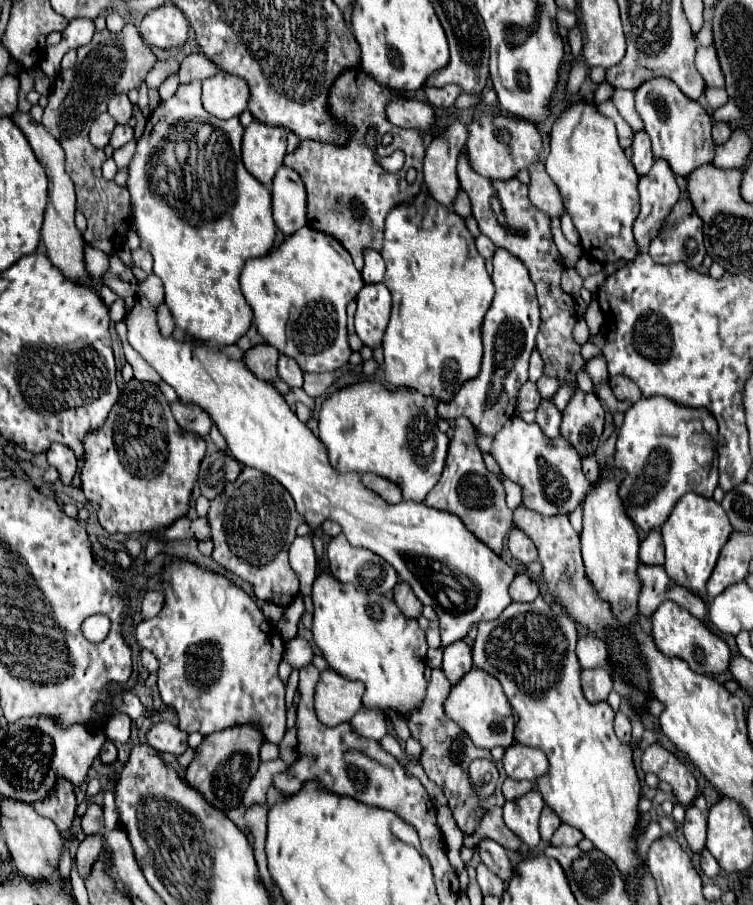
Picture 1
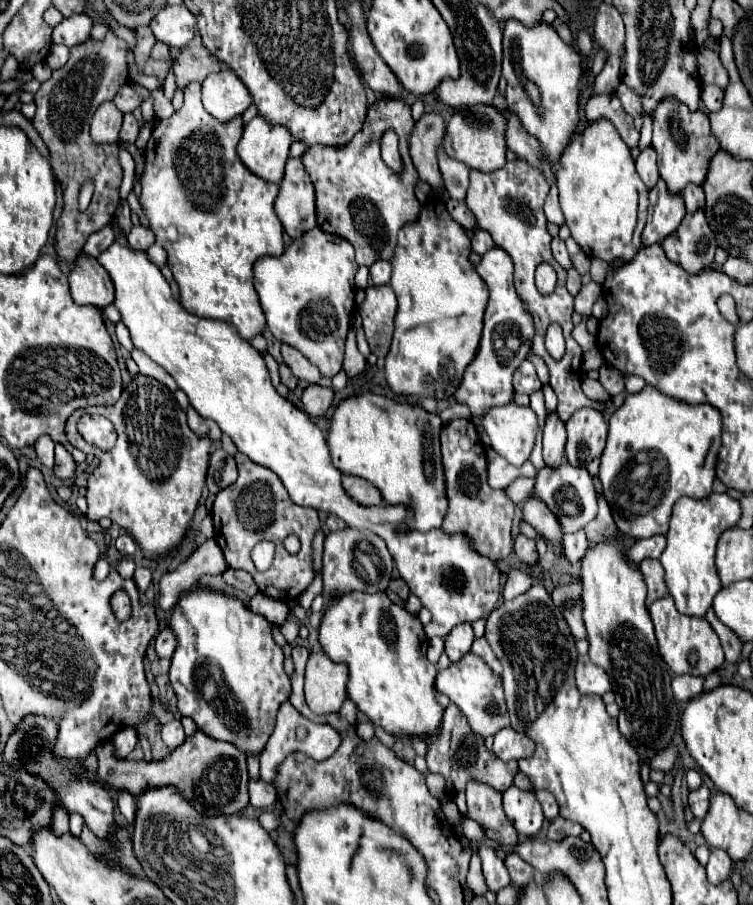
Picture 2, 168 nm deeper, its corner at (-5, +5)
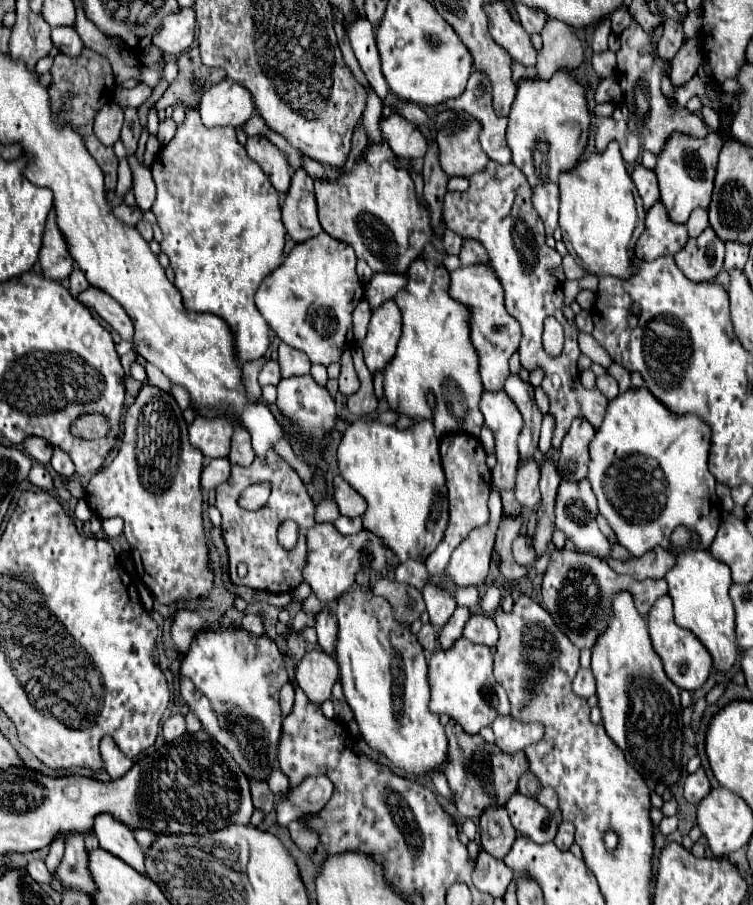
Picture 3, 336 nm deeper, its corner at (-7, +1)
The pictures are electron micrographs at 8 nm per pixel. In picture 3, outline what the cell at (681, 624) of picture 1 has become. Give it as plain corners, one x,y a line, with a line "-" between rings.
664,595
662,599
658,599
654,603
654,607
650,609
650,613
646,617
646,623
648,623
648,631
652,637
654,651
660,655
660,659
664,663
664,671
674,681
674,685
678,689
686,689
686,691
696,691
698,687
702,687
704,681
710,677
712,657
706,651
706,647
698,639
694,639
696,637
694,633
690,633
690,631
686,631
674,623
670,595

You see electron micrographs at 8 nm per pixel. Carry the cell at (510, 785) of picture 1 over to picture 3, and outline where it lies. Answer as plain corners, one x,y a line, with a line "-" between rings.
526,771
522,777
520,777
520,783
518,783
518,793
524,793
524,795
534,795
536,791
540,791
542,785
538,783
538,779
534,779
534,775
530,775
530,771

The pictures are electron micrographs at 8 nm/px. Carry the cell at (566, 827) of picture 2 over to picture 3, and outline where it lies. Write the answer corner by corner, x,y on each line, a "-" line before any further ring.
562,823
562,825
558,827
554,845
556,845
558,849
570,849
572,843
574,843
574,825
572,825
572,823

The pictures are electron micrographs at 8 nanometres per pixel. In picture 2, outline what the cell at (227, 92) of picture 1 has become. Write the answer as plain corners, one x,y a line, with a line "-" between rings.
232,69
212,73
202,81
202,105
220,123
240,117
250,103
250,91

